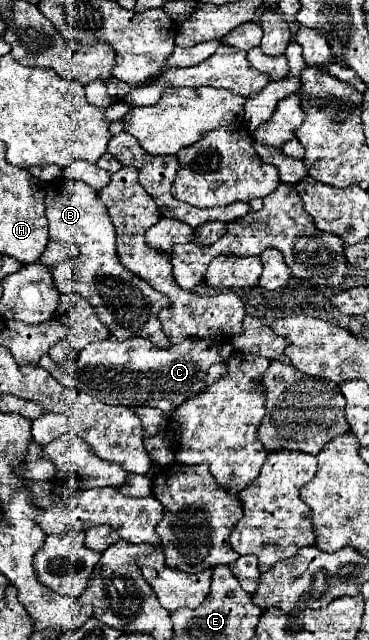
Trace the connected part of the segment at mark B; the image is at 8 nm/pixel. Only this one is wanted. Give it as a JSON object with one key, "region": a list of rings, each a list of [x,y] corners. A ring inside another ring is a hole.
{"region":[[[53,180],[45,196],[45,216],[49,220],[49,240],[61,240],[81,248],[77,258],[49,268],[57,292],[75,292],[89,300],[99,318],[109,326],[111,336],[117,340],[141,336],[157,346],[169,346],[169,340],[161,328],[159,312],[171,302],[161,292],[153,290],[145,280],[135,280],[133,272],[119,262],[115,250],[115,228],[97,190],[79,180]]]}

